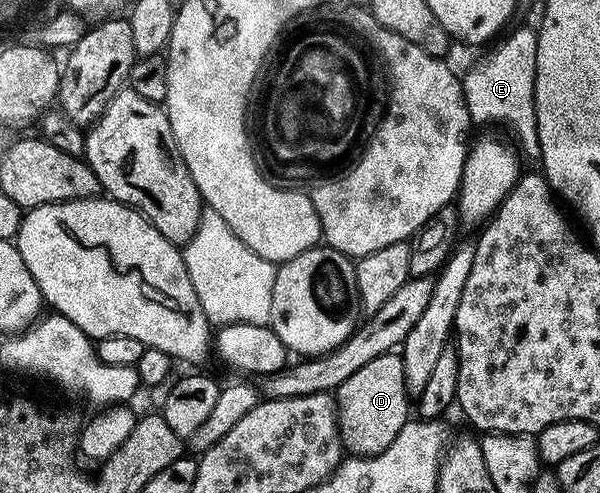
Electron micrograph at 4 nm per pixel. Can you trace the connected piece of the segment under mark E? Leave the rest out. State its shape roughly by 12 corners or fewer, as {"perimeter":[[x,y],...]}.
{"perimeter":[[535,27],[462,76],[469,121],[540,155]]}

